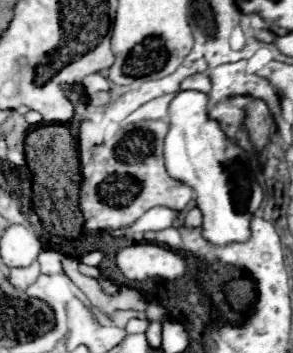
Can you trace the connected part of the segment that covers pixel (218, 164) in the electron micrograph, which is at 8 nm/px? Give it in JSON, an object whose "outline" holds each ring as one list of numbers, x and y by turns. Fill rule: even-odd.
{"outline":[[179,91,169,105,169,121,171,121,171,129,165,137,165,167,171,177,195,189,197,207,203,213,203,225,201,225,203,239,213,243,215,247,225,247,231,243,245,243,251,237,251,227,249,227,251,217,253,217,251,211,257,211,263,201,263,189,257,185,255,177,247,169,245,151,239,145,235,145,235,141,225,137,219,123,209,119,205,93]]}

